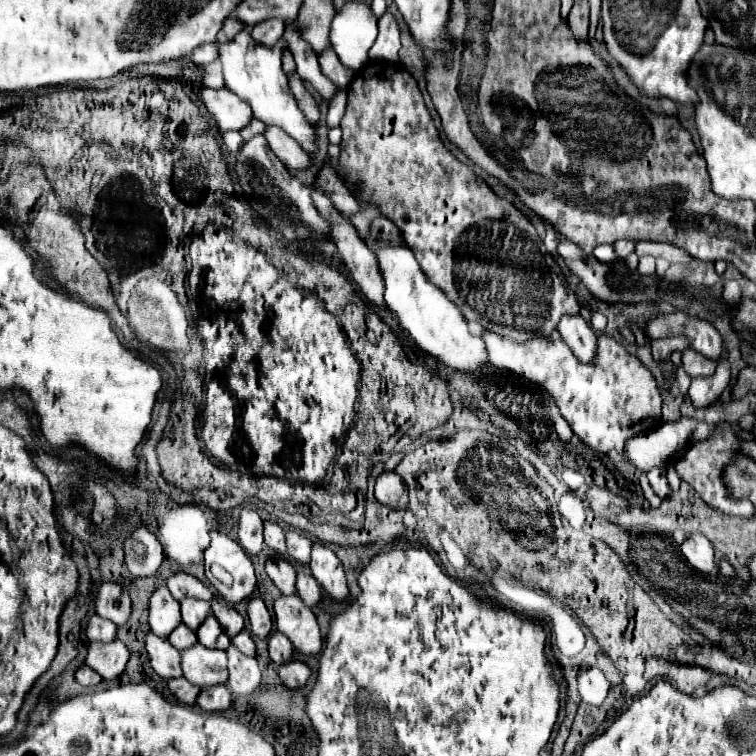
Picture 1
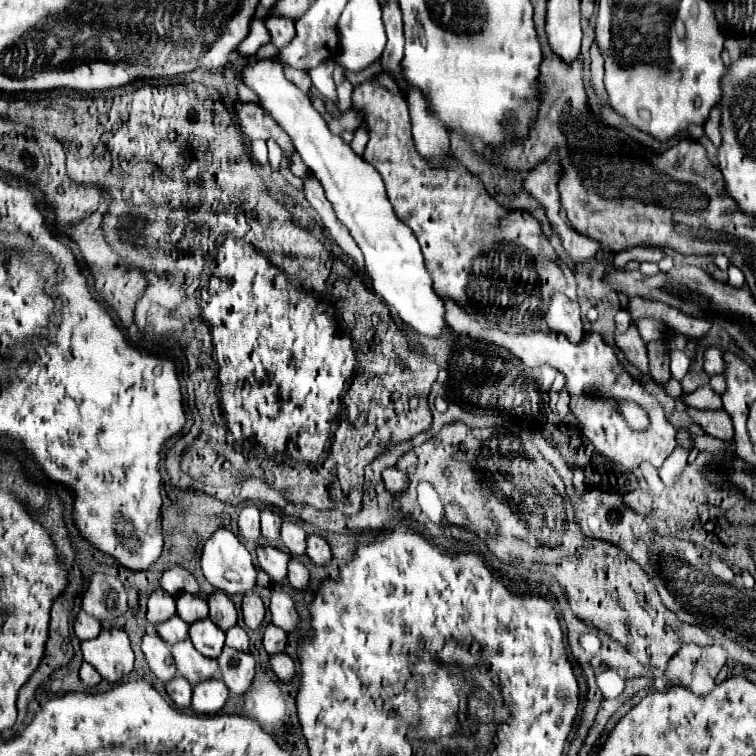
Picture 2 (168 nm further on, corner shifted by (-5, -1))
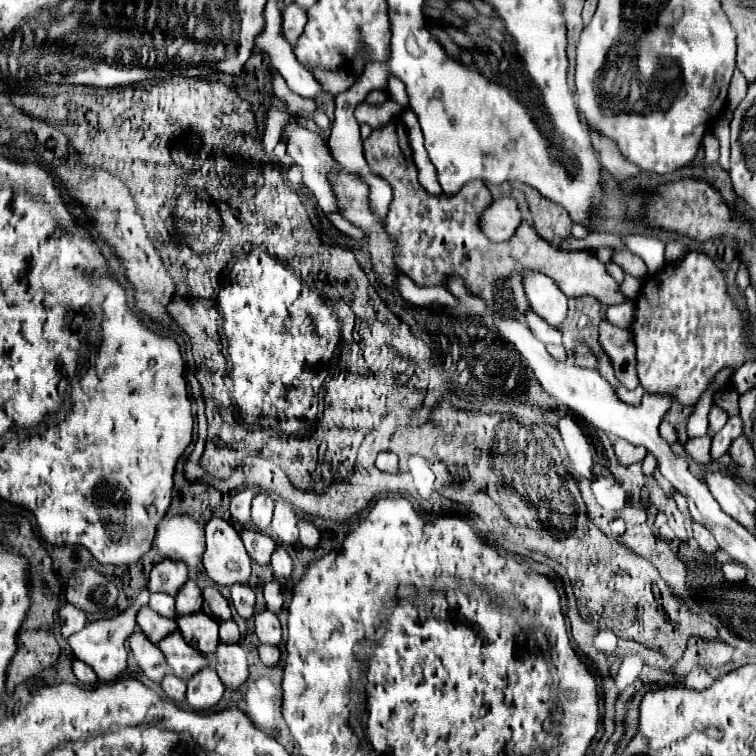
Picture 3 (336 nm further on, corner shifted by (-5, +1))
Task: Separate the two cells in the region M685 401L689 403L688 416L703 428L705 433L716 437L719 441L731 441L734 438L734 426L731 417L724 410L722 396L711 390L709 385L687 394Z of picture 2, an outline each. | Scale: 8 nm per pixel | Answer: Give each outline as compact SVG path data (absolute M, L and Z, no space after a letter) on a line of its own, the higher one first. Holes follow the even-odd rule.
M708 384L696 389L691 395L687 394L685 401L689 403L690 407L700 410L711 410L712 412L716 412L724 408L722 396L714 393Z
M687 406L688 416L703 428L705 433L719 441L731 441L734 438L734 426L731 417L721 408L719 411L700 410Z

